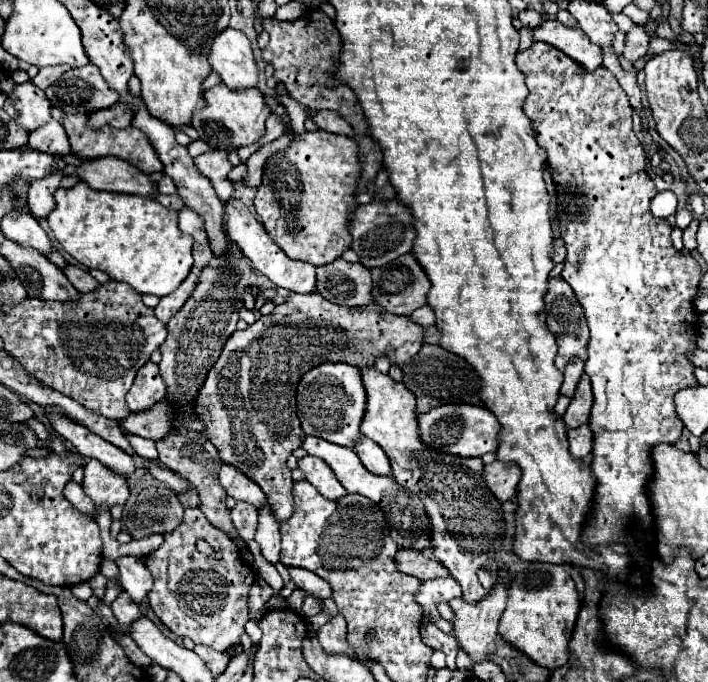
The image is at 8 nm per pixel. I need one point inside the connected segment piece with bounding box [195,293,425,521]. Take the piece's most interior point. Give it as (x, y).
(249, 401)

